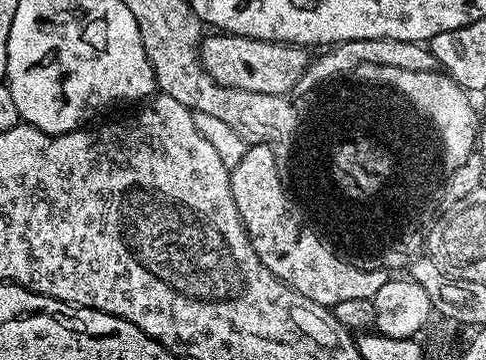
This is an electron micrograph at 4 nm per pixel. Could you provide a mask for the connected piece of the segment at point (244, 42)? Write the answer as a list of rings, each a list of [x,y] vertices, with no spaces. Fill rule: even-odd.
[[[215,32],[203,36],[198,47],[198,58],[202,60],[204,71],[212,75],[216,83],[240,91],[254,91],[261,94],[287,96],[294,93],[300,75],[312,60],[311,54],[303,46],[285,45],[279,41],[248,39],[234,33]],[[214,36],[214,37],[210,37]]]

